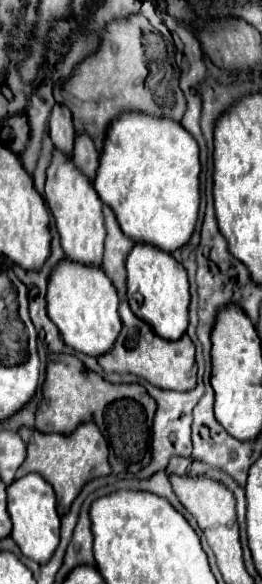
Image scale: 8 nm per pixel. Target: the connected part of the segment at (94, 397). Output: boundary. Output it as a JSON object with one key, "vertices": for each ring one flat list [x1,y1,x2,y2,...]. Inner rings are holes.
{"vertices":[[50,355,46,383,44,383,44,399,38,403,38,413,36,413,36,429,40,433,70,435,74,427,82,423,104,419,106,407,118,399,138,401,144,407,148,421,154,419,156,403,142,385,112,385,104,381,98,373,88,371,84,365,80,365,80,359,72,355]]}

